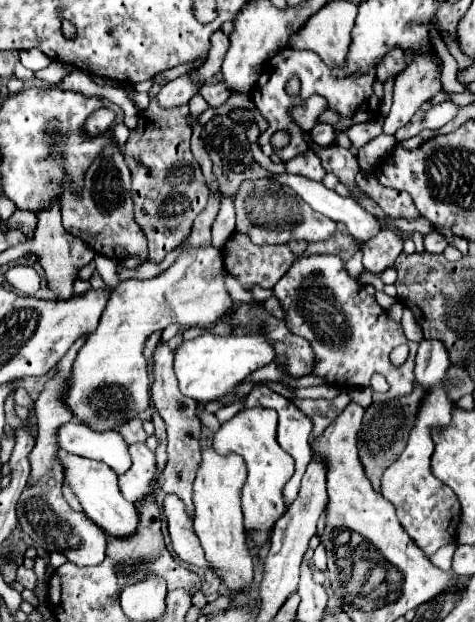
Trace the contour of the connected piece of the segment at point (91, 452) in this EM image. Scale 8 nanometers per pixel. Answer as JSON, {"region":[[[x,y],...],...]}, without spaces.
{"region":[[[69,421],[57,429],[57,443],[69,453],[107,463],[115,473],[125,473],[131,465],[127,443],[119,431],[93,433],[79,421]]]}

